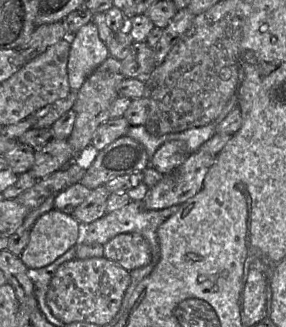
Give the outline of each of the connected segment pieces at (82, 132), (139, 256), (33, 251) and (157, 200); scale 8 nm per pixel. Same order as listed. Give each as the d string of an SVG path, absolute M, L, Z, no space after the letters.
M109 56L87 77L76 93L76 100L72 107L76 113L76 119L72 132L67 138L74 158L91 144L92 137L97 128L110 119L111 106L119 96L118 87L124 78L121 61Z
M123 233L103 245L104 257L116 261L127 271L144 267L151 262L151 247L138 233Z
M50 210L35 222L20 259L31 272L48 266L76 245L78 226L72 215Z
M196 151L171 173L166 174L143 199L147 210L161 210L181 205L202 188L204 178L215 161L209 153Z

